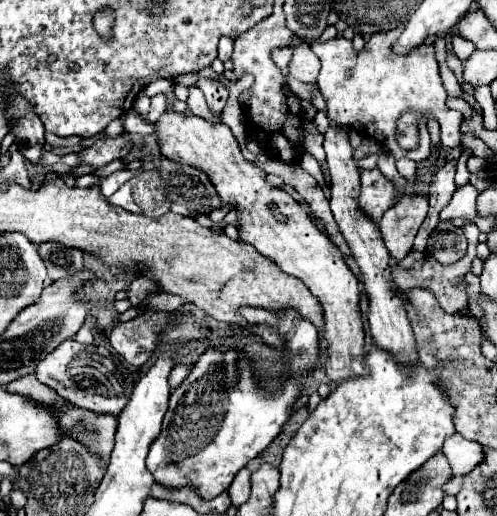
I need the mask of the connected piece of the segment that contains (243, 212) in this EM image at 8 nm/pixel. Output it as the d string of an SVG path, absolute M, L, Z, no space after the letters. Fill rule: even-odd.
M165 111L153 125L157 143L161 147L161 155L205 171L213 181L221 201L225 205L233 203L237 207L241 239L253 245L261 255L275 261L285 273L305 281L309 291L319 299L325 319L323 337L329 343L329 379L341 383L341 379L361 375L361 371L365 371L361 367L365 333L359 313L359 281L345 265L337 245L313 225L301 203L297 203L287 191L265 183L265 173L251 161L243 159L239 143L227 125L213 125L193 113L175 111ZM269 203L279 205L279 211L287 217L287 223L279 223L271 215Z

